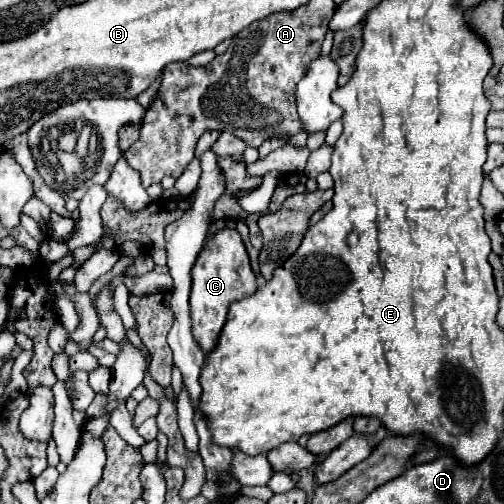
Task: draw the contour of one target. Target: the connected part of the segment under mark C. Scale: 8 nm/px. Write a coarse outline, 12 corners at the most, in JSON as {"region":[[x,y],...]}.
{"region":[[235,229],[209,237],[193,265],[193,337],[207,353],[227,307],[255,293]]}

